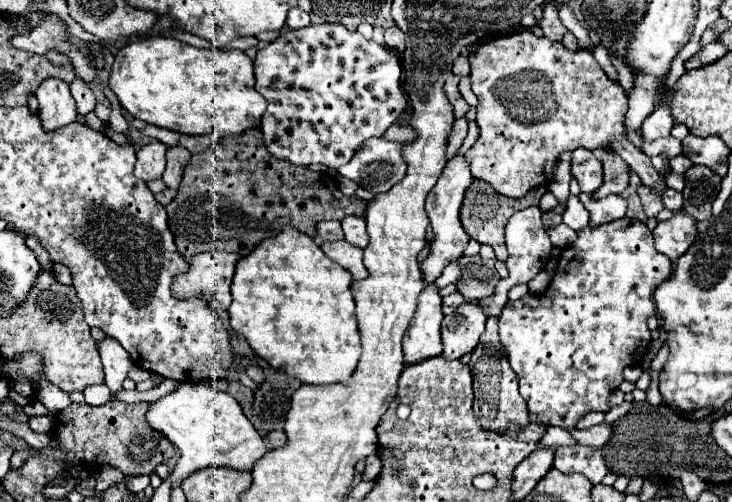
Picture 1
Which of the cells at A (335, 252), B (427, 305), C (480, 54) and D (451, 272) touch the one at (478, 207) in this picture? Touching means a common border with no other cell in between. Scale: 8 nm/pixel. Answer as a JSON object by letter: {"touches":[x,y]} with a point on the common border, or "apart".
{"A":"apart","B":"apart","C":{"touches":[497,191]},"D":"apart"}

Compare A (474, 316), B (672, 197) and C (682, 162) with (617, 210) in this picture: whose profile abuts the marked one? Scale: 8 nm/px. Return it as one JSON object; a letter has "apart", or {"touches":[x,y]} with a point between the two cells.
{"A":"apart","B":"apart","C":"apart"}

